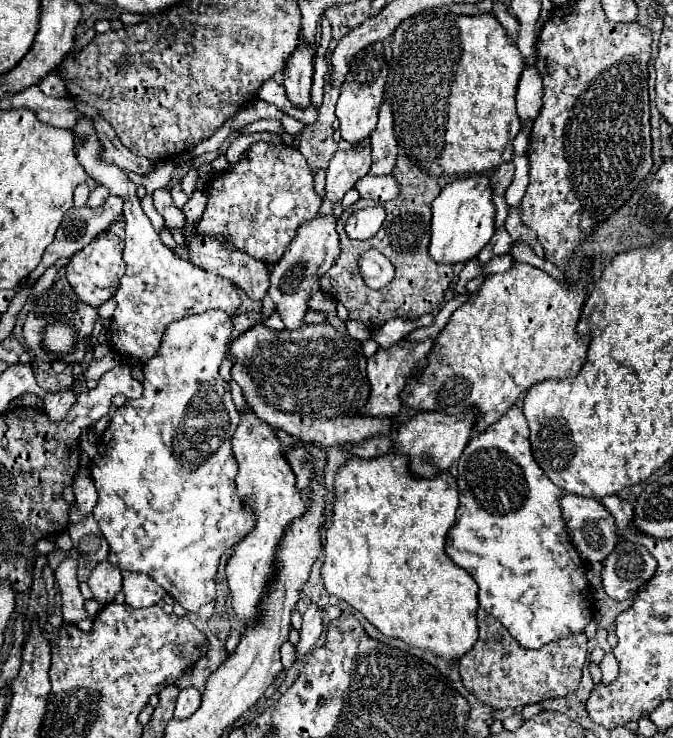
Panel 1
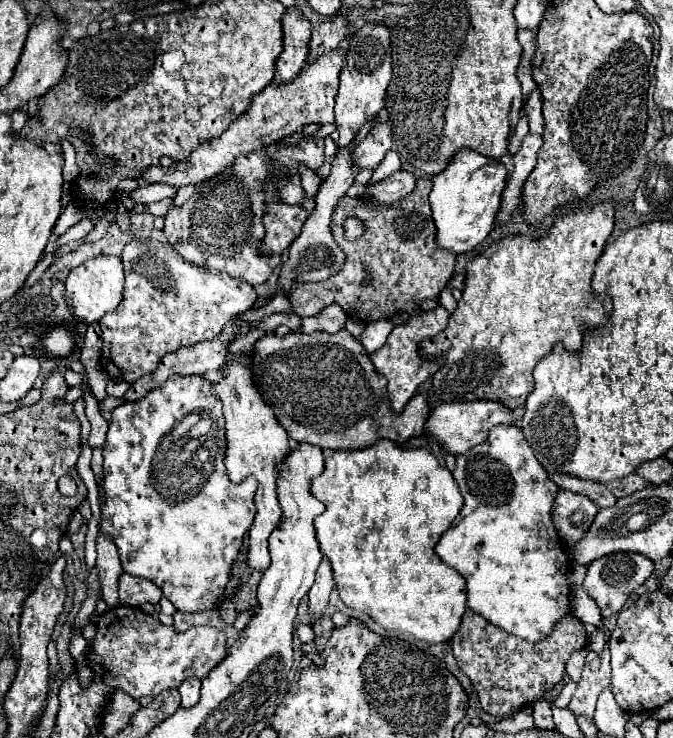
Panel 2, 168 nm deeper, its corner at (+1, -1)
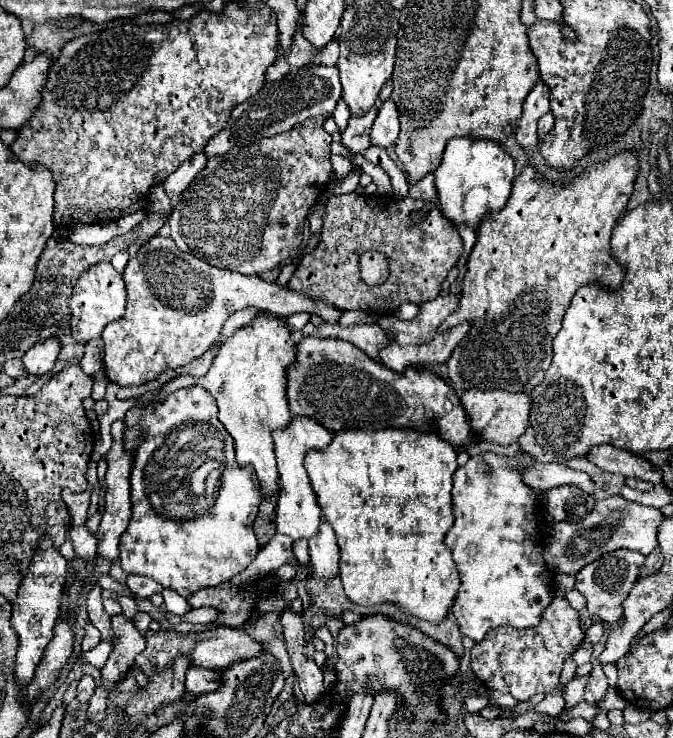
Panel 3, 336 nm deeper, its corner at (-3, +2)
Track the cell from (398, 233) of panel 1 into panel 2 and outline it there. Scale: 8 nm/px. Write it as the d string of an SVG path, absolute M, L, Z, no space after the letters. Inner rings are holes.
M420 178L416 184L416 190L394 204L380 204L366 198L348 198L342 196L342 202L334 208L332 214L332 238L340 244L342 252L346 254L346 262L342 270L328 280L322 282L298 282L294 284L294 290L290 290L288 300L292 306L292 312L306 318L316 316L330 304L340 304L350 318L362 320L364 324L376 322L376 320L388 320L394 314L406 312L406 314L418 314L418 304L426 298L438 298L440 290L446 286L446 282L454 274L456 254L452 250L442 250L436 244L436 226L432 220L432 210L428 202L428 194L432 190L430 178ZM346 218L358 218L364 224L364 234L358 240L348 240L344 236L344 222Z

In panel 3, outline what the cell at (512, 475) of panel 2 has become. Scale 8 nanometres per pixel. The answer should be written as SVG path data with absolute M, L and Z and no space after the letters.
M526 451L512 457L480 453L470 457L468 463L458 467L454 473L452 503L456 521L446 533L444 543L452 549L462 585L452 607L452 615L456 617L460 631L474 641L482 641L488 629L502 625L510 625L514 629L536 627L542 621L546 607L554 599L554 573L544 561L544 537L548 535L548 523L540 519L540 501L544 497L544 491L534 491L524 483L524 471L534 461L536 459Z

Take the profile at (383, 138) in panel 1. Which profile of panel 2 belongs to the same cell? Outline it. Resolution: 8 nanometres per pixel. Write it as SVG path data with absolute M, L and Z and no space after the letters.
M388 152L386 154L386 158L380 162L380 166L374 170L374 176L368 180L368 186L370 184L376 184L376 182L380 182L380 180L384 180L384 178L388 178L390 174L394 174L396 170L400 170L400 158L398 158L398 154L396 152Z

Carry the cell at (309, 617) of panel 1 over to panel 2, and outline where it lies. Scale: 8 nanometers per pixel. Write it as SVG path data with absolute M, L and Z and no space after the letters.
M322 558L318 570L316 570L316 580L308 592L308 606L312 612L312 624L322 616L324 608L328 606L328 596L334 588L334 578L332 578L332 566L328 558Z

